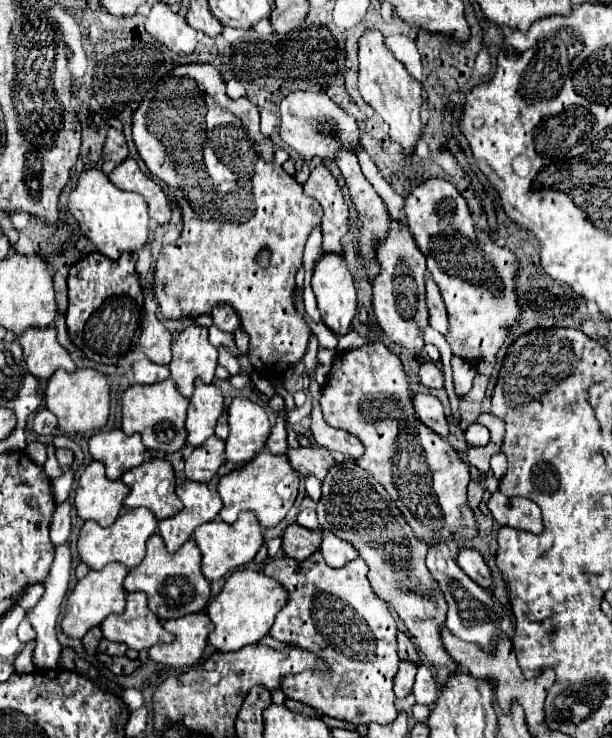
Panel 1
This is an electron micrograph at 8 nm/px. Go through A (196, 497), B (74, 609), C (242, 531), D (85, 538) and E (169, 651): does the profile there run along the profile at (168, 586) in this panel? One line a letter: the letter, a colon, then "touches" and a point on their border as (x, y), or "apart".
A: touches (165, 545)
B: touches (123, 581)
C: touches (200, 560)
D: touches (145, 552)
E: touches (183, 616)

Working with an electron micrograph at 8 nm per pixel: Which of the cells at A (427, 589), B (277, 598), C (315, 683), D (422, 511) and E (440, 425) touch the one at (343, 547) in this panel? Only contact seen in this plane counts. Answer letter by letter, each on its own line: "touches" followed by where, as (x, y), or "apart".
A: touches (345, 540)
B: apart
C: touches (331, 565)
D: apart
E: apart

